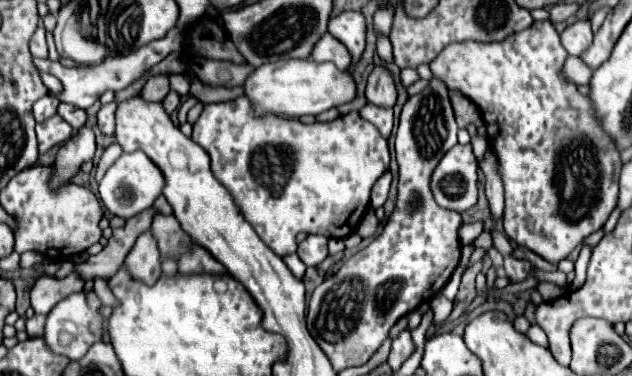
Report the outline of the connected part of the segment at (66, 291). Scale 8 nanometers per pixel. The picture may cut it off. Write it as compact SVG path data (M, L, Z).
M70 274L66 278L42 276L30 292L32 308L36 314L48 314L60 300L68 298L74 292L82 292L82 288L84 288L84 282Z

